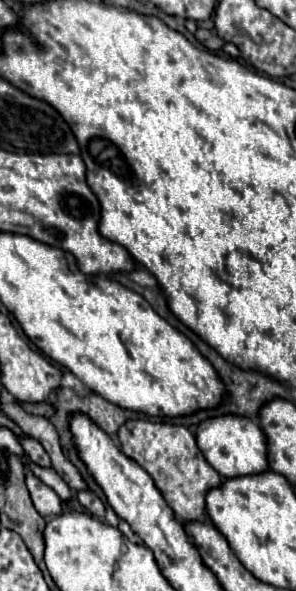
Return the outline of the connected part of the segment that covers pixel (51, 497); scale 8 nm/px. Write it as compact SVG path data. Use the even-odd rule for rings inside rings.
M32 472L26 474L26 486L30 490L32 504L40 516L50 520L62 512L62 504L60 504L60 498L56 496L56 492L50 486L42 484L38 478L34 478Z

